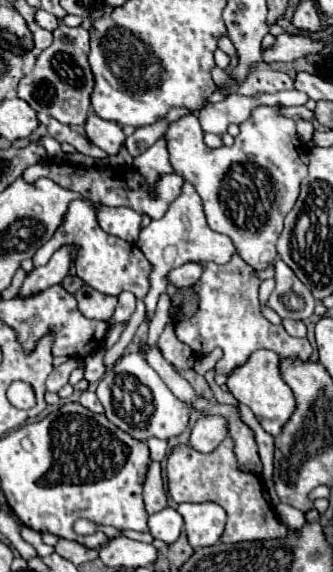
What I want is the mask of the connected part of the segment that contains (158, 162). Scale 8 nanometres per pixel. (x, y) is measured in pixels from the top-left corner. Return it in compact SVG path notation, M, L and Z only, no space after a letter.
M159 138L151 148L147 148L143 154L135 158L135 168L155 186L159 180L159 174L173 174L173 166L169 162L169 152L167 152L167 142L165 138Z

